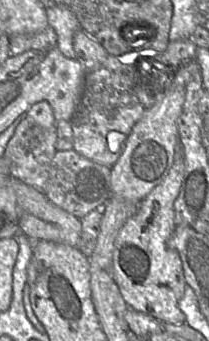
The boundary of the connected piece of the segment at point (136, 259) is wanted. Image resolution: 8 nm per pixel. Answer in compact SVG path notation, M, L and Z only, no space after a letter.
M177 148L168 174L140 201L136 214L120 229L113 253L114 280L129 309L173 325L185 324L185 316L178 308L187 286L182 261L179 253L168 246L177 227L174 202L180 192L184 167L183 152L179 154Z

